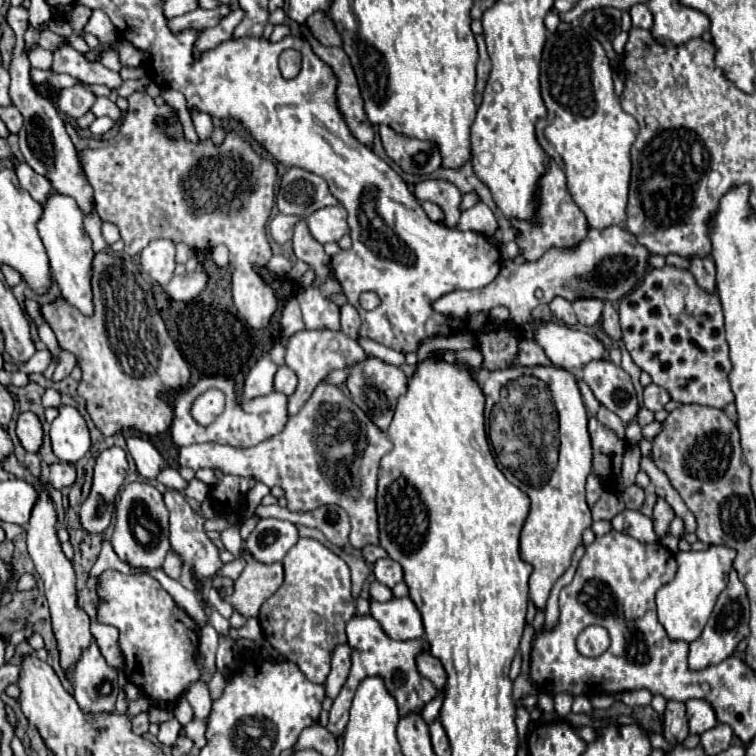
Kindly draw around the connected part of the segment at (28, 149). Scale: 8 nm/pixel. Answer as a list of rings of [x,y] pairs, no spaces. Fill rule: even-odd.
[[[10,5],[6,19],[16,36],[15,49],[13,49],[13,57],[11,57],[11,65],[9,65],[9,73],[11,73],[9,95],[13,99],[13,105],[21,111],[21,115],[25,119],[21,131],[19,131],[19,149],[23,153],[23,159],[35,173],[49,179],[53,193],[69,195],[77,201],[77,205],[81,207],[83,213],[93,213],[95,211],[93,187],[81,169],[77,149],[65,131],[65,121],[63,121],[63,117],[59,117],[57,109],[49,103],[49,99],[35,91],[31,77],[29,77],[29,59],[27,59],[24,42],[24,34],[29,27],[28,10],[26,8],[18,10],[18,7]]]

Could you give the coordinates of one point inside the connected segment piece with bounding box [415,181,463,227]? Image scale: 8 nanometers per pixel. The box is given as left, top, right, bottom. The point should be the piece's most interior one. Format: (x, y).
(447, 196)

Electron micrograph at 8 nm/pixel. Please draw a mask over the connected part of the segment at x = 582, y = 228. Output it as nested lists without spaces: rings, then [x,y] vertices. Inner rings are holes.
[[[549,159],[547,167],[549,167],[547,173],[539,181],[539,209],[535,213],[539,225],[533,225],[533,223],[527,223],[527,221],[513,221],[511,219],[511,223],[521,231],[521,235],[515,241],[517,241],[519,249],[521,249],[521,255],[527,261],[539,259],[551,247],[577,245],[577,241],[581,241],[581,237],[585,237],[585,233],[589,231],[585,215],[581,213],[581,209],[575,205],[575,201],[571,199],[571,195],[567,191],[565,173],[557,167],[557,163],[553,159]]]

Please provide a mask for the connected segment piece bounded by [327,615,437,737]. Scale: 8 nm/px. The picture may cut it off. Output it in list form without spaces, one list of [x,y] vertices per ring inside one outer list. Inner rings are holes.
[[[353,615],[347,621],[347,643],[351,647],[351,673],[341,689],[341,693],[337,695],[337,699],[333,701],[333,707],[329,711],[329,723],[327,729],[335,735],[341,737],[347,725],[347,717],[349,717],[349,707],[351,707],[351,699],[353,693],[357,689],[357,685],[365,679],[365,677],[381,677],[385,683],[385,689],[393,695],[393,699],[397,701],[399,707],[399,715],[405,717],[407,713],[421,713],[421,709],[437,697],[437,689],[433,687],[433,683],[425,677],[421,677],[417,673],[415,667],[415,655],[417,649],[429,649],[429,645],[425,643],[425,639],[413,639],[413,641],[395,641],[389,639],[381,625],[377,625],[377,621],[369,615]]]

